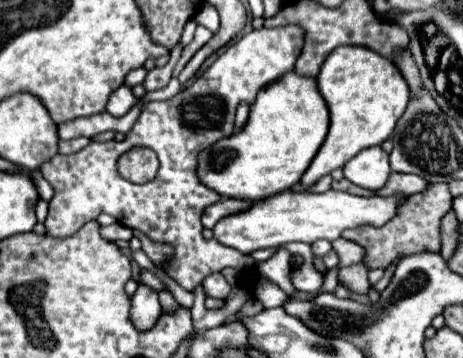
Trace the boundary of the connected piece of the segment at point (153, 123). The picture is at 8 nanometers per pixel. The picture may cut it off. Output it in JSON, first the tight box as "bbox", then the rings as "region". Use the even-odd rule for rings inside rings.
{"bbox":[40,26,304,290],"region":[[[284,26],[284,28],[260,28],[260,30],[252,30],[250,34],[246,34],[240,42],[232,44],[206,72],[202,78],[198,78],[190,88],[184,88],[178,92],[176,98],[168,100],[168,102],[148,102],[142,110],[142,114],[138,116],[134,128],[128,132],[126,140],[106,142],[92,142],[88,144],[84,150],[64,156],[64,154],[56,154],[52,160],[44,162],[40,166],[40,174],[52,184],[54,188],[54,198],[50,202],[50,210],[48,210],[48,218],[46,218],[46,228],[50,236],[56,238],[66,238],[76,234],[86,222],[96,220],[98,214],[106,212],[110,216],[114,216],[120,224],[128,226],[128,228],[136,228],[142,234],[146,234],[150,240],[154,242],[164,242],[164,244],[172,244],[174,246],[174,258],[172,262],[166,264],[166,272],[186,290],[196,288],[198,284],[202,284],[204,276],[212,274],[212,272],[220,272],[222,268],[230,266],[236,270],[246,270],[254,266],[252,256],[230,250],[228,246],[208,246],[206,240],[202,238],[202,212],[204,208],[208,208],[208,204],[216,204],[216,200],[220,200],[220,194],[210,190],[208,186],[204,186],[196,174],[196,166],[198,166],[198,152],[202,152],[204,148],[210,148],[214,142],[228,138],[234,134],[234,114],[240,102],[252,104],[258,90],[274,80],[278,80],[282,74],[292,70],[292,64],[296,64],[296,56],[300,56],[300,48],[304,46],[304,30],[300,26]],[[132,148],[150,148],[156,152],[158,160],[160,160],[160,168],[158,174],[152,182],[146,184],[132,184],[128,180],[124,180],[118,170],[116,170],[116,162],[118,158],[132,150]]]}

